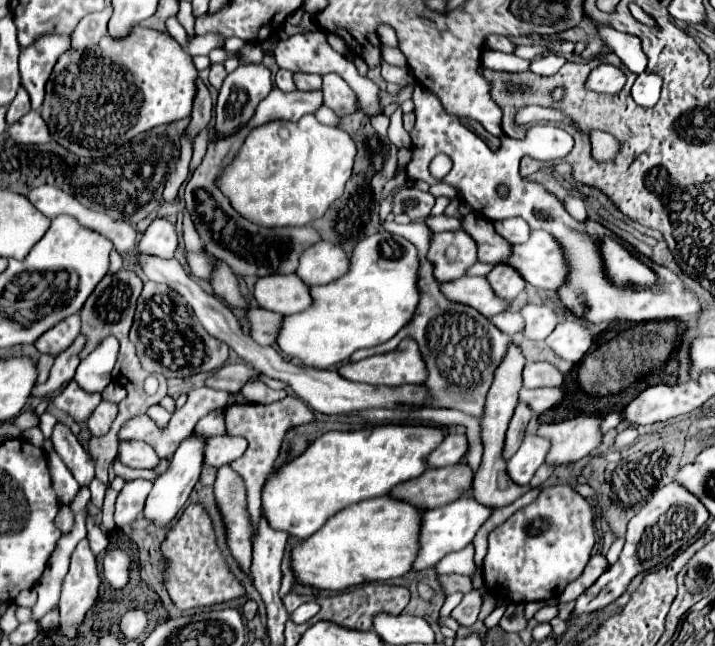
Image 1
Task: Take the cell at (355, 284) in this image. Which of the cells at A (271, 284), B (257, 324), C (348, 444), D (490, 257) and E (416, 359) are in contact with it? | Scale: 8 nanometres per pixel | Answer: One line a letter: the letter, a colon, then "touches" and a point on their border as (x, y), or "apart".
A: touches (307, 307)
B: touches (280, 330)
C: apart
D: apart
E: touches (342, 362)

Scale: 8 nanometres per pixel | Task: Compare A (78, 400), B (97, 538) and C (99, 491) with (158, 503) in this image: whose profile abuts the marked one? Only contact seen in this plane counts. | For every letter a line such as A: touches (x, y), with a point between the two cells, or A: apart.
A: apart
B: apart
C: apart

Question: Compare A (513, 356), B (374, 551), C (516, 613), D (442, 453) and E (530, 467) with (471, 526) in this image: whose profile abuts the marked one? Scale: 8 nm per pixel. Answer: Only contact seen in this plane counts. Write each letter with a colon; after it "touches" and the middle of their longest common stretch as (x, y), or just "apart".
A: touches (482, 502)
B: touches (419, 540)
C: apart
D: apart
E: apart

